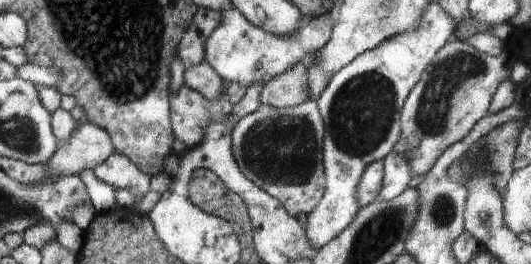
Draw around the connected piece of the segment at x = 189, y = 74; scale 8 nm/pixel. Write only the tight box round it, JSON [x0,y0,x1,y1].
[184,61,226,101]

